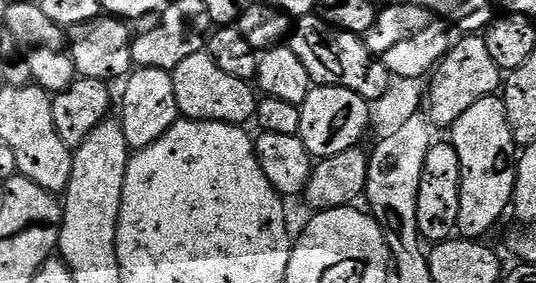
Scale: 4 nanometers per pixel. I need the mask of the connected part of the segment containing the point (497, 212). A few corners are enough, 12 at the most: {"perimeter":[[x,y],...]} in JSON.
{"perimeter":[[503,98],[450,128],[459,234],[473,241],[512,207],[518,148]]}

